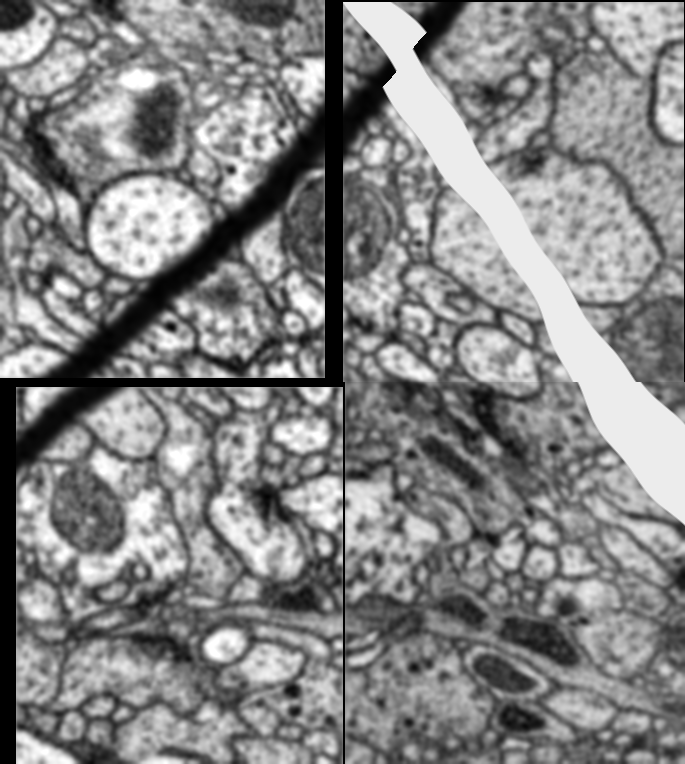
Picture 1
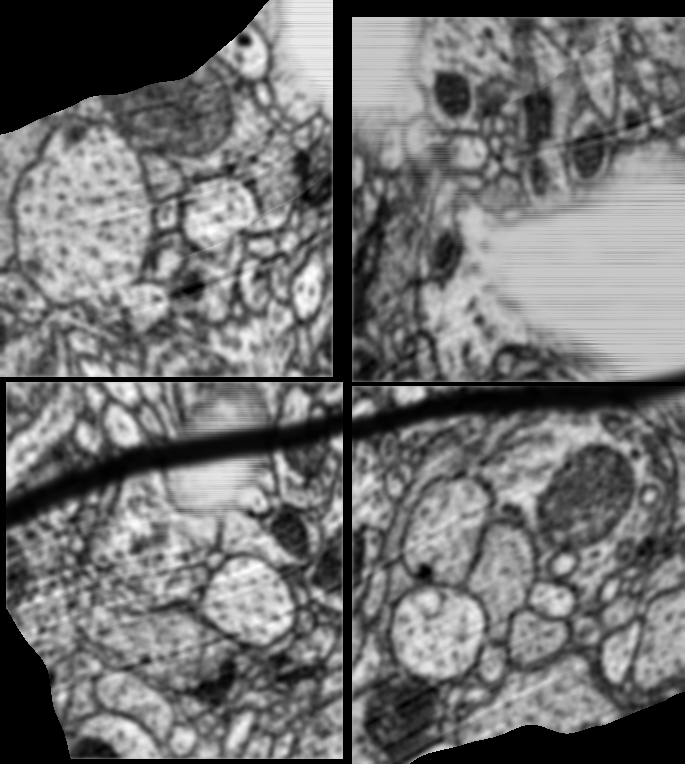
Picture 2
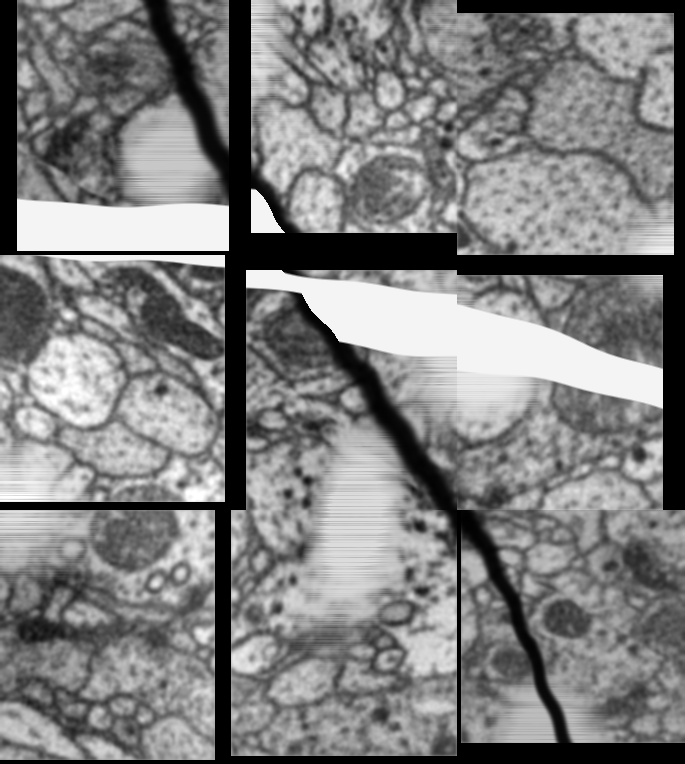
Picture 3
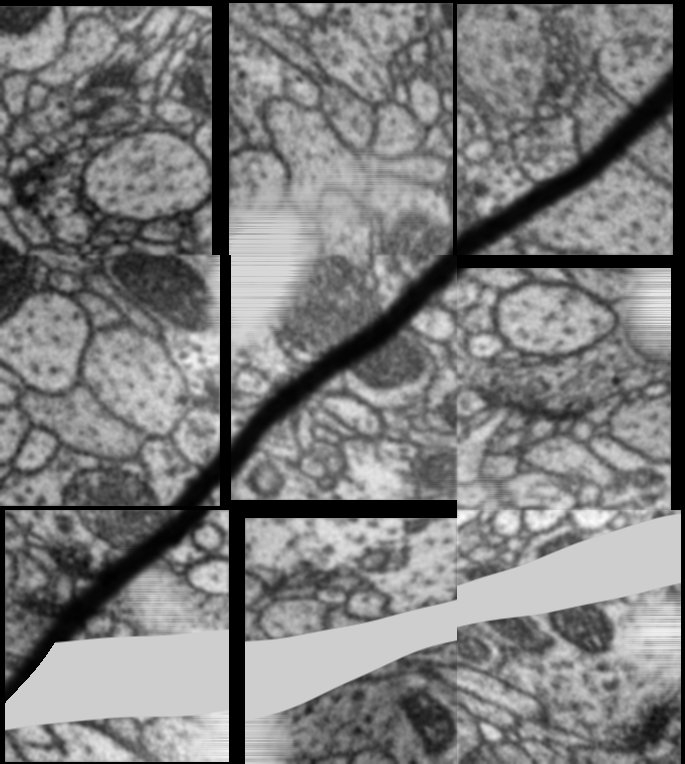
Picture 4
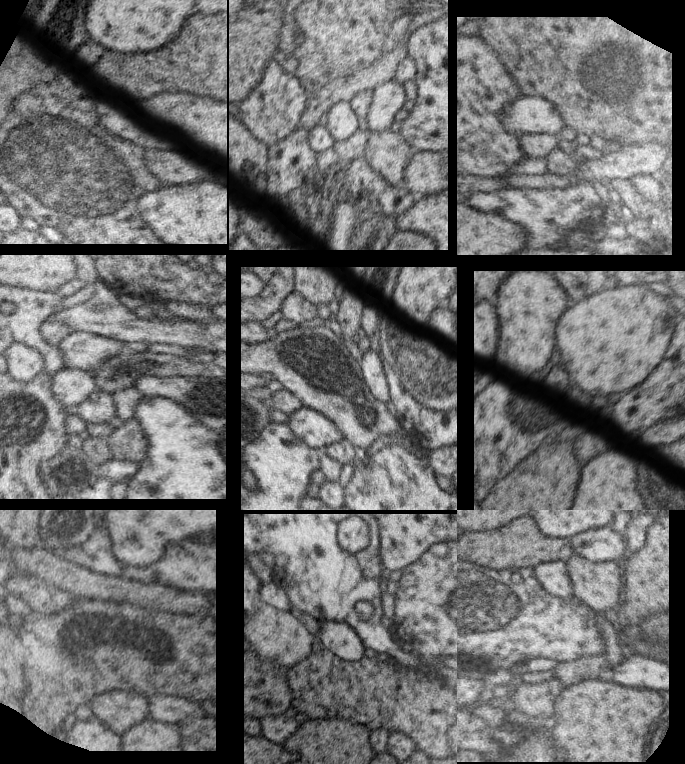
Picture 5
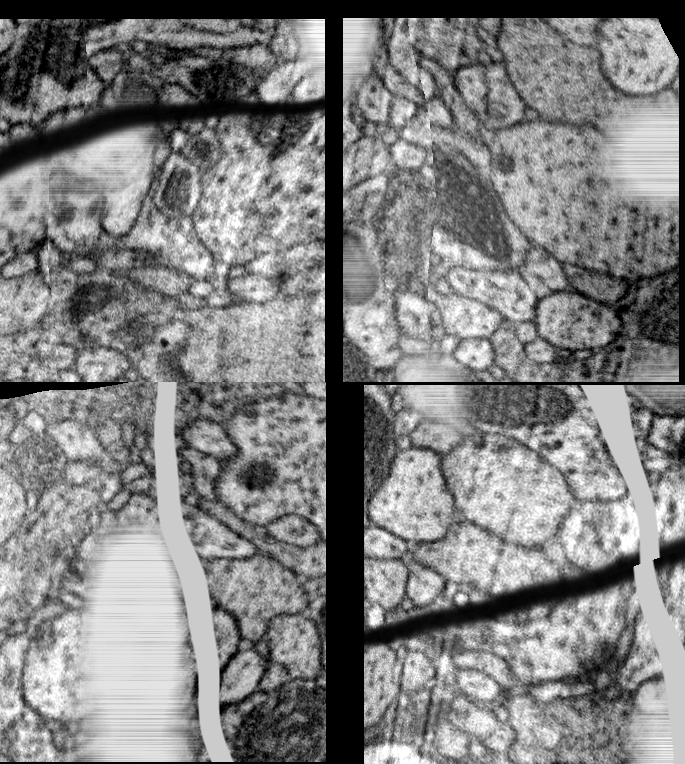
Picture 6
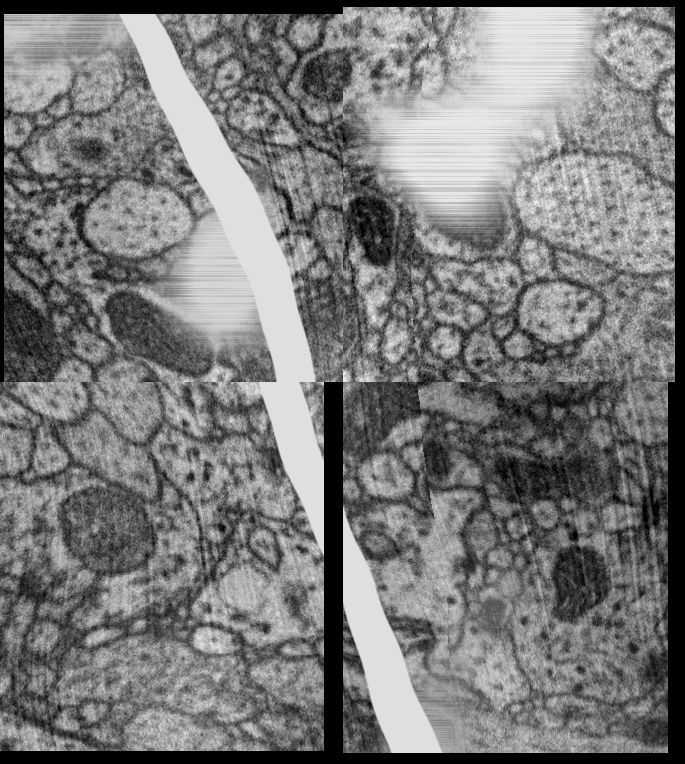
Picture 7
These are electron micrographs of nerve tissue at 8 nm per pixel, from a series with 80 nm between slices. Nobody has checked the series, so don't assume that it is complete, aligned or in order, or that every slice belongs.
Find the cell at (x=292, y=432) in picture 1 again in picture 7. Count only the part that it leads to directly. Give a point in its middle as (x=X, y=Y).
(x=383, y=476)

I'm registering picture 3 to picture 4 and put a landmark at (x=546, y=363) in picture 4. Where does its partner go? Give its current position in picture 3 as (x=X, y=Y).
(x=470, y=448)

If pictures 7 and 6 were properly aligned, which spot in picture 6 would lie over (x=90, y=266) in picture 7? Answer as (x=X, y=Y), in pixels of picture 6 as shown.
(x=42, y=738)

